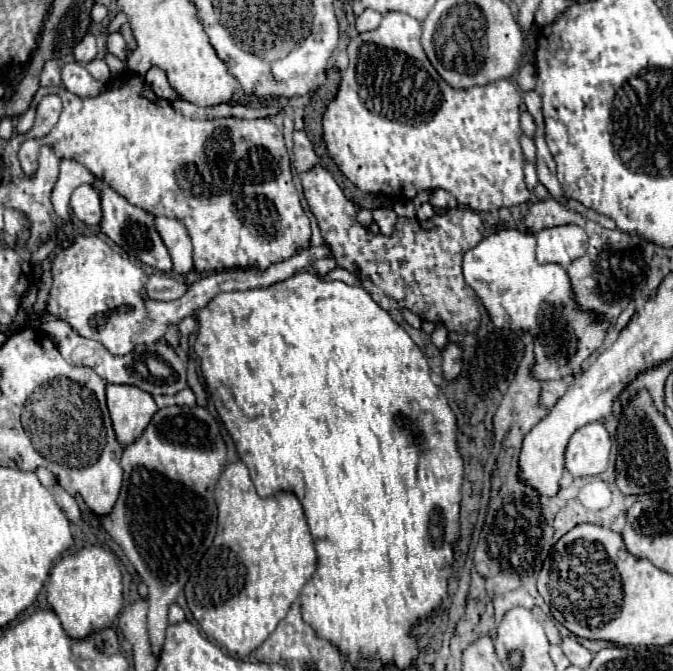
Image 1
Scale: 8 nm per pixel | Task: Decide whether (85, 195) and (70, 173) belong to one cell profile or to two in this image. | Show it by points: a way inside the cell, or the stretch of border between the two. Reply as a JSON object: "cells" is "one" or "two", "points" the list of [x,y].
{"cells":"two","points":[[72,216],[70,211],[71,194],[73,194],[75,188],[78,188],[83,184],[91,185]]}

